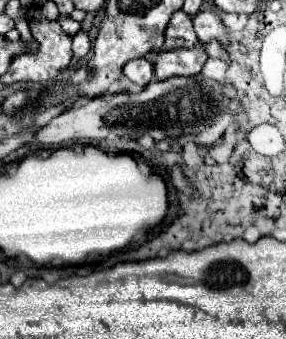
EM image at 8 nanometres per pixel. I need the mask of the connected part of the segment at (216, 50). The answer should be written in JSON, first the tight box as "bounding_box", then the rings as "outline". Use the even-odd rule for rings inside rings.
{"bounding_box":[203,40,229,64],"outline":[[[216,40],[203,44],[203,47],[209,54],[209,57],[221,59],[229,64],[229,56],[227,51]]]}

